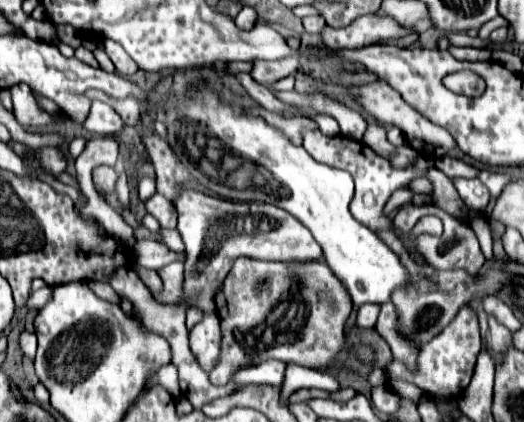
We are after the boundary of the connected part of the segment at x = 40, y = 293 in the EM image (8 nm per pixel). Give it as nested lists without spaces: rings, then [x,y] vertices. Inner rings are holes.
[[[46,285],[46,287],[38,289],[38,291],[32,291],[24,307],[26,307],[28,311],[32,311],[32,309],[40,309],[40,307],[46,303],[46,297],[50,297],[50,289],[52,289],[52,287]]]

